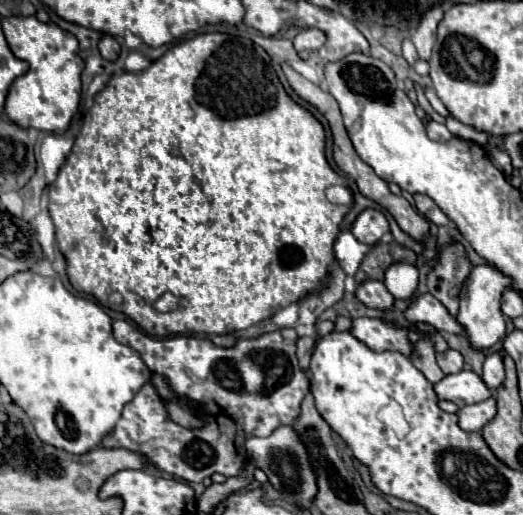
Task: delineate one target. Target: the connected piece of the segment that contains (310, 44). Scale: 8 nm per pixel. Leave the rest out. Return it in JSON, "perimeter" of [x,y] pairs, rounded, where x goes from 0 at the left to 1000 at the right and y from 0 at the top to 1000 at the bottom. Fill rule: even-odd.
{"perimeter":[[[606,54],[579,58],[560,78],[560,89],[564,89],[568,101],[576,101],[576,97],[598,101],[598,97],[610,97],[618,85],[621,85],[621,66],[614,58],[606,58]]]}

